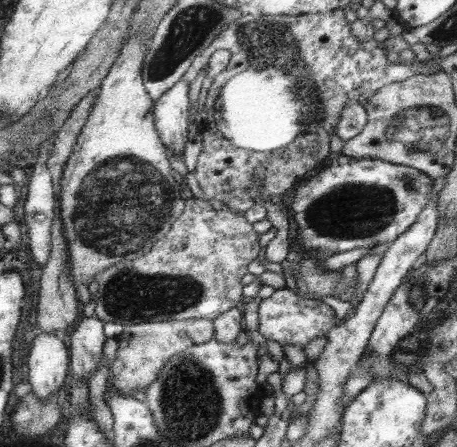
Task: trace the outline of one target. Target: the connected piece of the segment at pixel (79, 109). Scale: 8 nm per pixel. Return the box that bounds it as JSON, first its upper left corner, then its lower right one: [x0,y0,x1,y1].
[46,90,97,196]

